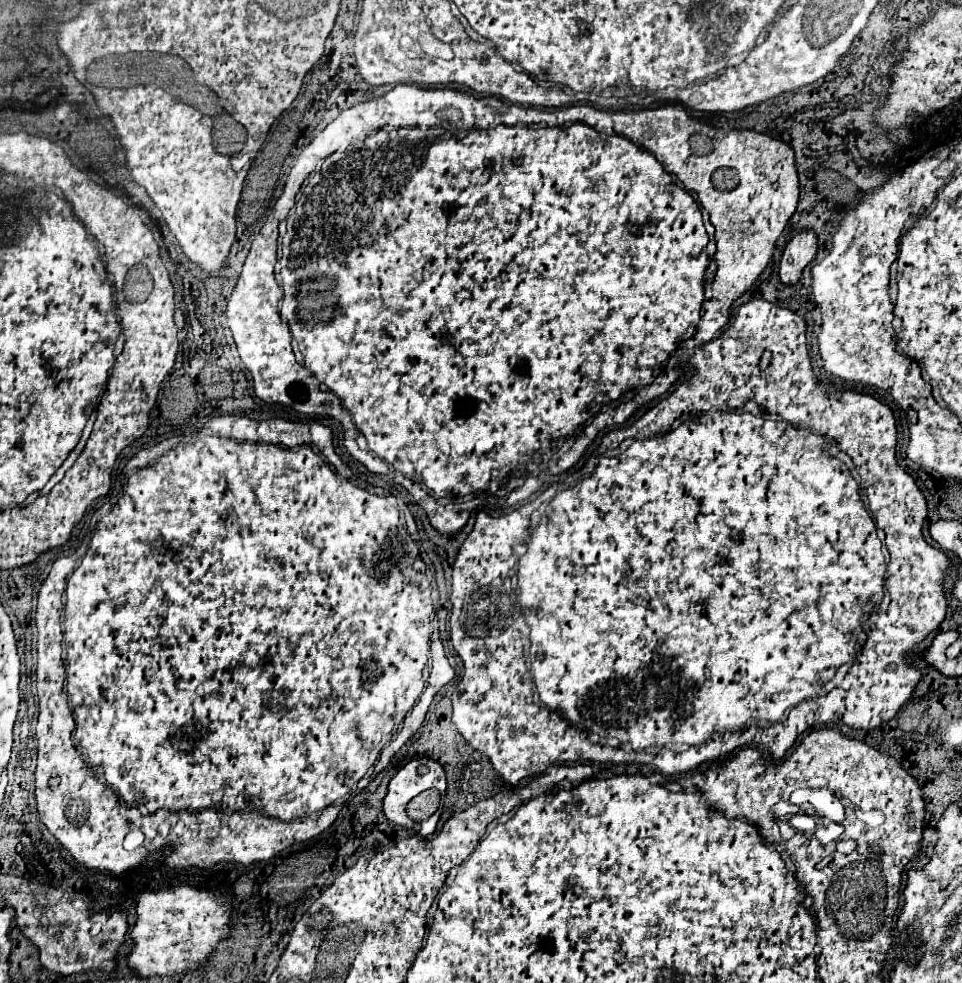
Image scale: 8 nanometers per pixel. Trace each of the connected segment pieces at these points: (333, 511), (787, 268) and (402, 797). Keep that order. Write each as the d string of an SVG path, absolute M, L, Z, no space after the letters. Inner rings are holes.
M233 414L213 416L205 426L207 426L213 434L221 434L221 436L203 436L203 438L199 438L197 442L193 442L193 444L183 444L183 446L177 446L177 443L179 442L178 437L167 438L167 440L159 442L157 446L149 448L149 450L139 450L139 452L137 452L137 454L127 462L127 466L125 466L122 471L123 476L120 477L121 482L125 484L125 482L127 482L127 476L134 472L135 474L129 478L123 498L121 498L121 500L111 508L111 512L109 512L105 518L101 518L101 522L99 522L99 524L97 524L97 528L95 528L93 538L86 535L82 538L75 554L71 554L71 556L63 556L63 558L57 558L57 560L53 562L53 568L51 568L49 576L45 578L45 582L43 582L43 586L41 586L41 590L39 590L39 598L37 598L37 614L33 612L33 620L31 620L29 628L27 628L25 632L23 632L23 630L19 630L21 634L17 634L17 630L13 628L18 655L29 655L28 657L35 657L34 649L31 647L36 647L37 641L37 654L39 654L39 660L37 660L36 674L33 672L32 676L25 677L25 675L21 675L20 677L19 692L21 700L17 719L13 728L12 751L14 752L11 752L9 760L13 757L15 746L19 744L19 740L21 740L21 742L25 742L23 746L27 746L28 754L31 752L29 756L33 758L33 776L35 772L35 800L37 800L37 812L39 812L39 816L41 816L41 822L43 822L43 824L47 826L47 830L49 830L49 832L51 832L51 834L53 834L53 836L55 836L55 838L57 838L57 840L59 840L59 842L61 842L61 844L71 852L71 856L73 856L79 864L83 864L85 868L91 868L91 870L107 870L107 872L111 872L111 874L123 874L123 872L127 872L127 870L133 870L135 866L139 866L139 860L145 860L147 856L151 856L151 854L155 854L155 852L159 852L159 850L163 850L163 848L169 848L169 856L165 858L169 868L191 868L191 866L195 866L195 868L213 868L213 866L215 866L215 864L219 864L219 862L237 862L237 864L245 864L245 866L249 866L249 864L253 864L253 862L269 860L271 856L275 856L277 852L285 850L287 846L293 846L295 842L303 842L303 840L315 838L315 836L317 836L317 834L321 834L325 828L329 828L329 824L327 824L329 820L333 822L333 820L337 818L335 814L327 812L327 816L325 816L327 820L323 820L323 812L321 812L321 810L327 810L327 806L331 806L333 803L345 802L351 798L351 796L359 794L359 792L364 788L362 786L368 785L368 781L362 781L361 783L360 781L362 779L373 779L376 776L374 775L374 765L375 772L381 772L381 770L389 764L389 760L393 758L393 754L395 754L395 752L397 752L397 750L399 750L399 748L401 748L401 746L403 746L403 744L405 744L405 742L407 742L407 740L409 740L409 738L411 738L411 736L421 728L421 724L423 724L423 720L425 720L425 714L427 714L427 708L429 708L431 700L435 698L435 694L437 694L437 692L439 692L439 690L441 690L441 688L443 688L443 686L445 686L445 684L455 676L455 672L453 672L453 668L451 668L451 664L449 664L449 660L447 660L447 656L445 656L445 652L443 652L439 630L433 625L435 608L433 608L433 602L431 602L431 590L429 590L429 578L427 578L427 564L421 560L421 552L419 552L417 544L411 540L412 537L414 541L418 541L418 531L414 517L409 510L405 511L405 524L403 524L403 522L399 520L399 510L397 510L397 508L393 508L393 506L391 506L383 496L369 494L367 490L363 490L363 488L359 488L359 486L351 484L347 478L337 476L337 474L329 468L329 464L333 464L333 468L335 468L339 474L343 474L343 466L345 466L345 462L335 454L331 428L329 428L329 426L323 426L323 424L319 424L319 422L291 422L291 420L285 420L285 418L271 418L271 420L259 420L259 422L257 422L257 420L251 420L251 418L247 418L247 416L233 416ZM303 444L317 446L329 464L323 460L323 456L321 456L319 452L315 452L311 446L303 446ZM63 603L63 615L65 616L65 622L63 622L63 624L65 624L65 632L61 634L59 616L61 616ZM61 638L63 638L65 652L67 652L67 694L69 694L69 700L71 700L73 716L71 716L69 702L67 702L67 694L65 694L65 686L63 686L63 682L65 682L65 664L63 664L63 656L61 656ZM36 723L37 741L28 735L30 734L30 732L28 732L30 731L30 724L31 726L36 726ZM73 728L75 728L75 740L77 740L79 750L81 750L81 752L83 752L83 756L87 758L89 766L105 778L107 786L105 786L105 784L99 784L99 780L97 780L95 772L93 772L93 770L85 764L85 760L81 758L81 752L79 752L79 750L75 750L75 744L73 744L73 740L71 740L71 732L73 732ZM133 806L143 806L147 812L153 812L153 814L143 816L143 814L139 812L139 808L133 808ZM315 812L317 812L317 814L321 812L321 816L319 816L317 820L305 818L305 816L311 816L311 814L315 814ZM133 828L141 828L141 832L145 834L145 842L143 842L143 846L141 846L141 848L137 848L137 850L131 850L131 852L129 852L129 850L125 850L125 848L123 848L123 840L125 840L127 832L129 832L129 830L133 830Z
M801 230L787 240L781 262L779 278L783 284L795 284L801 278L803 268L817 256L817 234L813 230Z
M427 756L411 760L391 778L387 796L383 800L383 814L389 822L413 830L415 822L405 814L405 806L413 796L429 788L445 792L445 772L441 764Z

